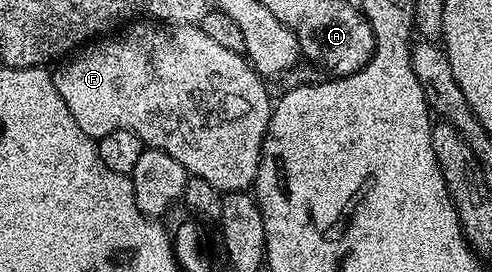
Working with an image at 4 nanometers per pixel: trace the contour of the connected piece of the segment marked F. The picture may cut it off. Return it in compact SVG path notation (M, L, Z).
M134 22L123 27L117 34L110 34L105 38L98 38L93 42L81 45L73 54L67 55L58 66L59 68L53 69L52 72L54 85L64 102L64 106L68 106L76 126L80 126L80 130L84 130L84 134L97 138L104 134L112 134L112 130L120 130L121 128L132 130L132 134L136 134L142 139L145 147L163 148L165 152L172 154L172 158L176 158L176 162L180 162L180 166L186 168L189 175L204 178L204 181L217 188L222 194L244 192L253 185L262 157L262 139L266 136L266 127L270 121L272 97L263 77L258 75L257 70L250 65L250 61L246 59L245 55L218 45L212 38L208 38L208 34L204 34L201 26L165 22Z

